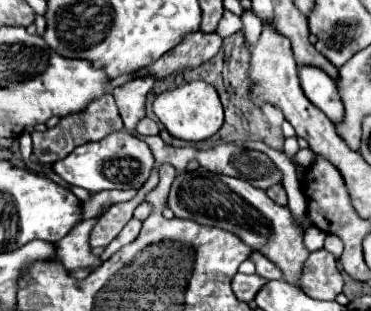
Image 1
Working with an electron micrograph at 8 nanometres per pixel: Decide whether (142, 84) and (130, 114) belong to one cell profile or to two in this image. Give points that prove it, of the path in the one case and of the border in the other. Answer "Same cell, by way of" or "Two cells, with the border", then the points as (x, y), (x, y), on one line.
Same cell, by way of (134, 104)

